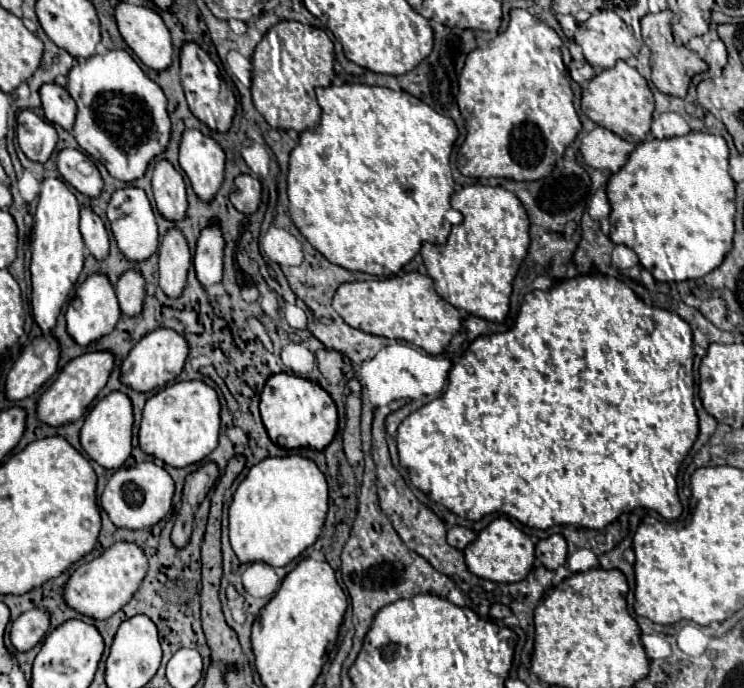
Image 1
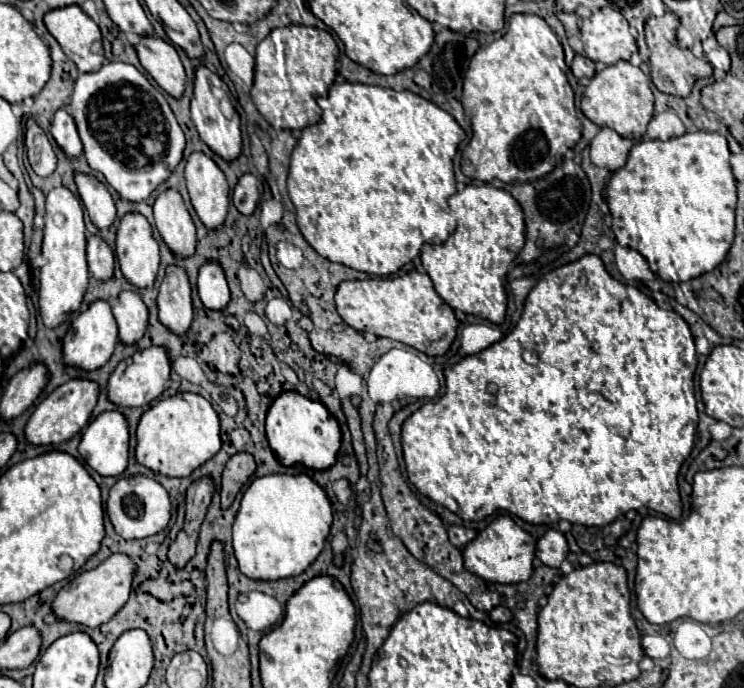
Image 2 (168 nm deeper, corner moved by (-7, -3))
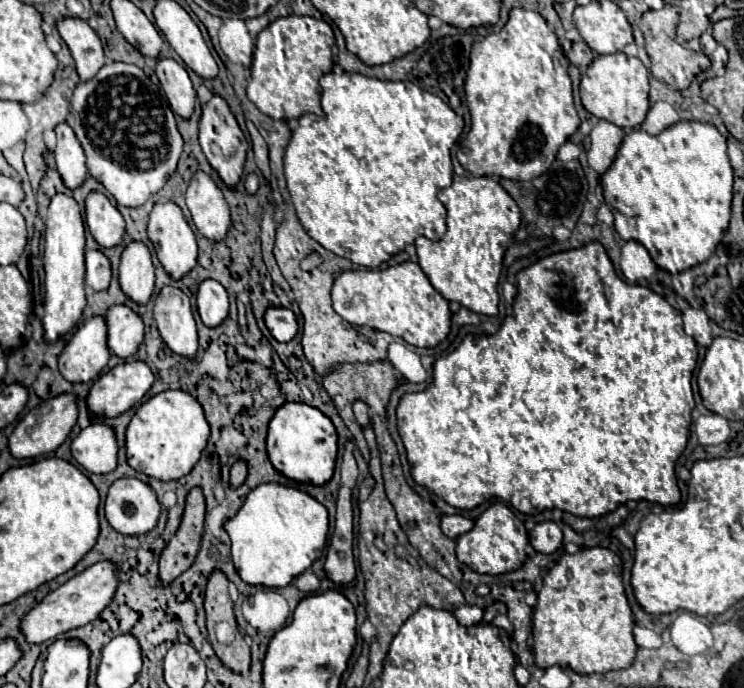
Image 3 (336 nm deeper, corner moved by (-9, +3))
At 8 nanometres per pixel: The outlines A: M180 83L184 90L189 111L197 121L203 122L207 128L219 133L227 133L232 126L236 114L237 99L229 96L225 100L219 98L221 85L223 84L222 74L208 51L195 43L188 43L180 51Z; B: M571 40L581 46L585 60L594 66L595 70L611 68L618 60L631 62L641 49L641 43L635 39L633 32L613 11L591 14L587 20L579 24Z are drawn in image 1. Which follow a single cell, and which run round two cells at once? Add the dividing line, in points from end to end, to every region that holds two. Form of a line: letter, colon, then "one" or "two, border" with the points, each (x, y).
A: one
B: one

